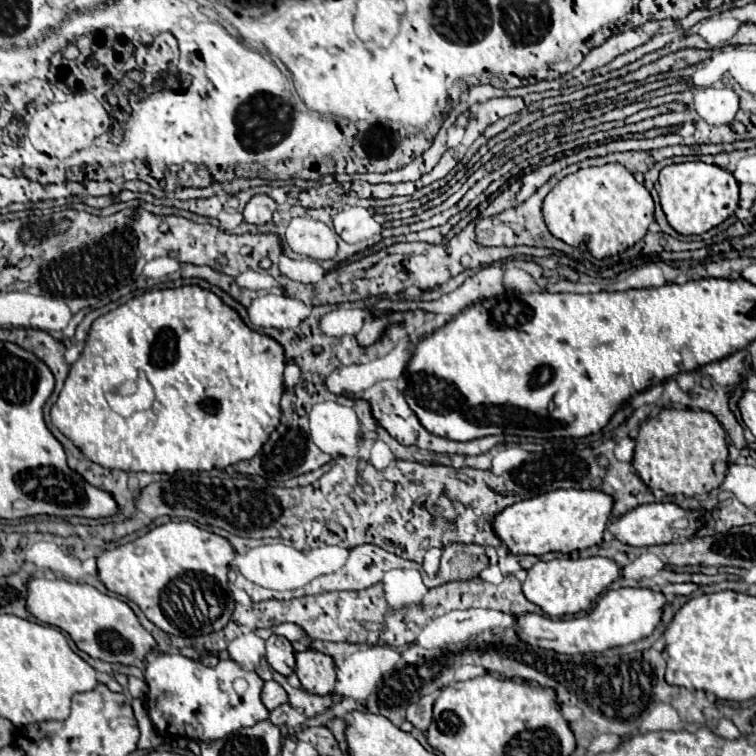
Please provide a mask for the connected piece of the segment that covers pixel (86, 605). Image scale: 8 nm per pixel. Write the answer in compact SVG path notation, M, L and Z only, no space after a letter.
M37 573L28 582L26 602L28 610L40 622L64 630L66 634L70 634L70 638L82 652L102 662L134 666L136 660L144 662L156 648L152 634L142 628L136 614L126 602L106 596L90 584L80 584L80 582L72 584L64 578L52 579L48 574L46 576Z

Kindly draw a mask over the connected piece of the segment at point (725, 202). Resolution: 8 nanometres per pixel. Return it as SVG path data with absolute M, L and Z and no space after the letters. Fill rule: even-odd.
M700 160L682 162L662 168L660 172L660 204L668 218L668 224L678 234L704 234L710 228L722 224L738 208L738 182L736 178L714 164Z

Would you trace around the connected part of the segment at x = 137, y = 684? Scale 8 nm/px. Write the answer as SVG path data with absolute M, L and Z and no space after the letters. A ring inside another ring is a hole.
M134 676L128 678L128 692L130 692L132 698L144 698L146 696L146 688L148 688L148 684L144 680L138 680Z

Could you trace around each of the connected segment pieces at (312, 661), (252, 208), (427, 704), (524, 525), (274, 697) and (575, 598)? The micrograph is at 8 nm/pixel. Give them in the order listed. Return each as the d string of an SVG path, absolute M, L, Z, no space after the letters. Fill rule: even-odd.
M304 650L296 654L296 674L310 694L328 696L334 692L336 664L330 656L318 650Z
M256 194L244 208L244 220L256 226L262 226L272 220L272 214L276 210L276 202L266 194Z
M422 696L422 700L410 704L406 718L416 728L420 728L422 732L426 732L428 726L430 726L430 722L432 722L432 706L434 706L434 698L432 696Z
M554 490L542 496L520 500L494 516L494 534L508 546L512 554L542 556L546 552L586 550L602 542L602 534L610 520L612 498L598 490Z
M270 680L270 682L264 682L264 688L262 688L262 704L268 708L268 710L274 710L276 706L282 706L288 702L288 694L284 692L284 688Z
M592 556L592 558L556 558L550 562L538 562L534 564L526 580L522 582L524 596L540 606L548 616L566 616L576 614L582 610L588 610L592 602L604 592L616 578L620 576L620 568L614 560Z

